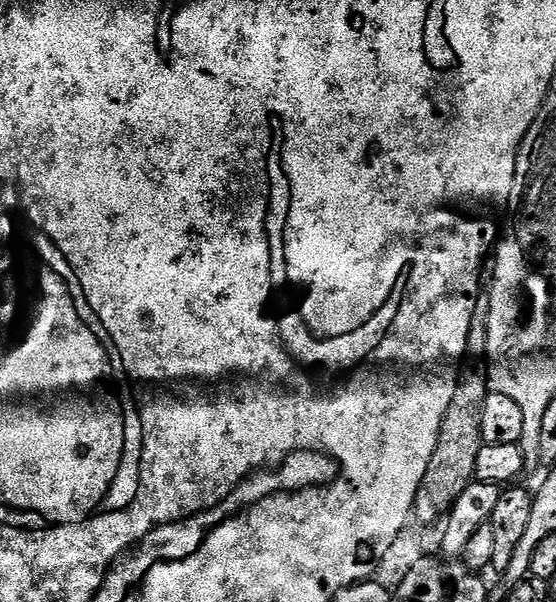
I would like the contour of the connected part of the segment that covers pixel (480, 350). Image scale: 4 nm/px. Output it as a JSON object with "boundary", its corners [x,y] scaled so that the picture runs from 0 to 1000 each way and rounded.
{"boundary":[[[862,485],[856,497],[856,517],[849,523],[849,543],[842,550],[835,598],[824,606],[824,635],[813,656],[813,669],[806,669],[806,683],[799,683],[799,696],[791,703],[791,723],[784,729],[784,749],[777,749],[777,769],[770,769],[770,782],[763,782],[763,796],[748,816],[743,864],[757,872],[777,872],[797,864],[811,842],[835,822],[835,816],[854,799],[856,756],[867,748],[863,723],[863,683],[871,683],[871,663],[878,651],[878,613],[871,605],[874,571],[878,570],[878,517],[881,515],[879,485]]]}

